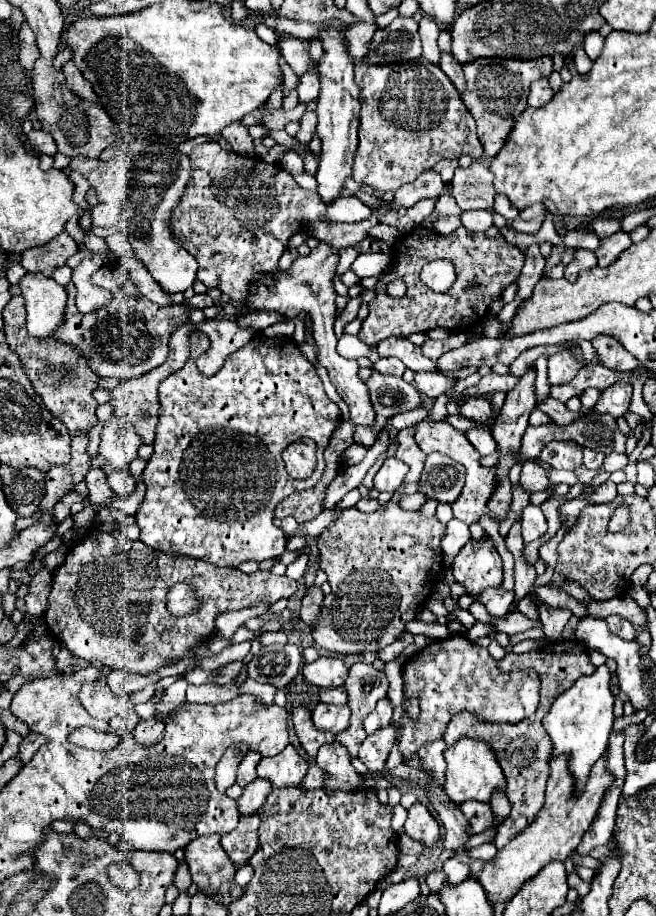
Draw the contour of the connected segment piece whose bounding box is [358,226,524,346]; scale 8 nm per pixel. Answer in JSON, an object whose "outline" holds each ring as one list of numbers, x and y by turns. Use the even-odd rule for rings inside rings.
{"outline":[[460,226,448,236,438,234,432,228,414,228,406,232,406,236,396,242,394,246,394,272,386,274,376,284,376,300,372,300,370,314,362,322,358,338,368,346,376,346,380,340,396,336,408,338,414,332,428,332,432,328,446,328,446,330,468,330,482,322,486,316,488,304,500,296,500,292,512,284,524,266,524,254,518,246,510,244,498,226,490,226,484,232,472,232],[432,260,450,260,456,270,456,282,448,292,434,292,428,290,420,280,420,270,424,264],[394,280,402,280,406,284,406,294,402,298,392,298,386,292,386,286]]}

